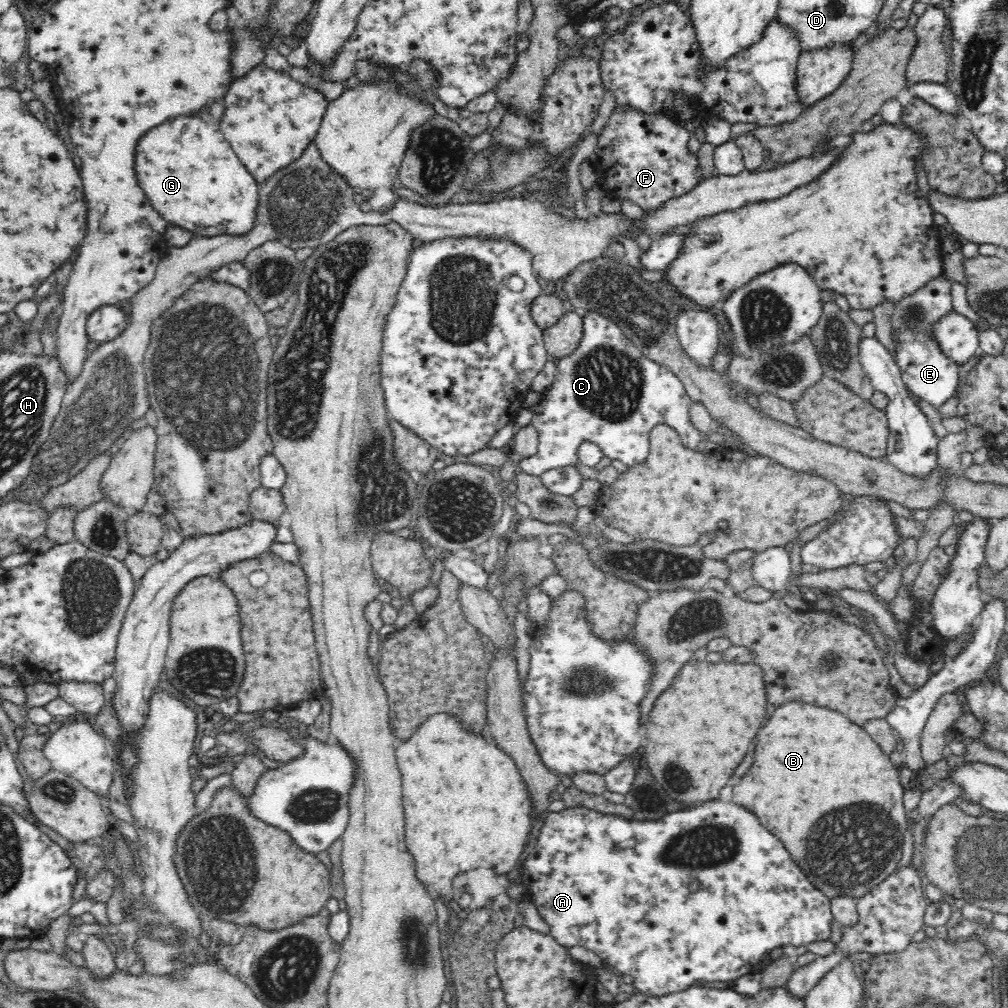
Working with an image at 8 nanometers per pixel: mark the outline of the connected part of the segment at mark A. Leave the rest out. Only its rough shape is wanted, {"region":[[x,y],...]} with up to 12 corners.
{"region":[[732,802],[550,812],[527,900],[666,996],[829,940]]}

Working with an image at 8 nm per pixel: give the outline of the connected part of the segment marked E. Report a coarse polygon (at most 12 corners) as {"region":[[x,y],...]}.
{"region":[[940,273],[893,304],[887,318],[906,389],[942,406],[961,365],[934,326],[954,310]]}

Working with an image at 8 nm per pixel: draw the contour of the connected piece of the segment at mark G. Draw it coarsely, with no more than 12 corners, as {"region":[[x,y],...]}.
{"region":[[180,116],[137,149],[139,186],[193,237],[252,230],[257,179],[218,123]]}

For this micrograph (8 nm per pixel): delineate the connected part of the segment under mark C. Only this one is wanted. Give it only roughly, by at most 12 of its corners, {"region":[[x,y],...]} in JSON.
{"region":[[583,313],[517,471],[575,466],[584,441],[634,466],[649,432],[702,434],[679,378]]}

